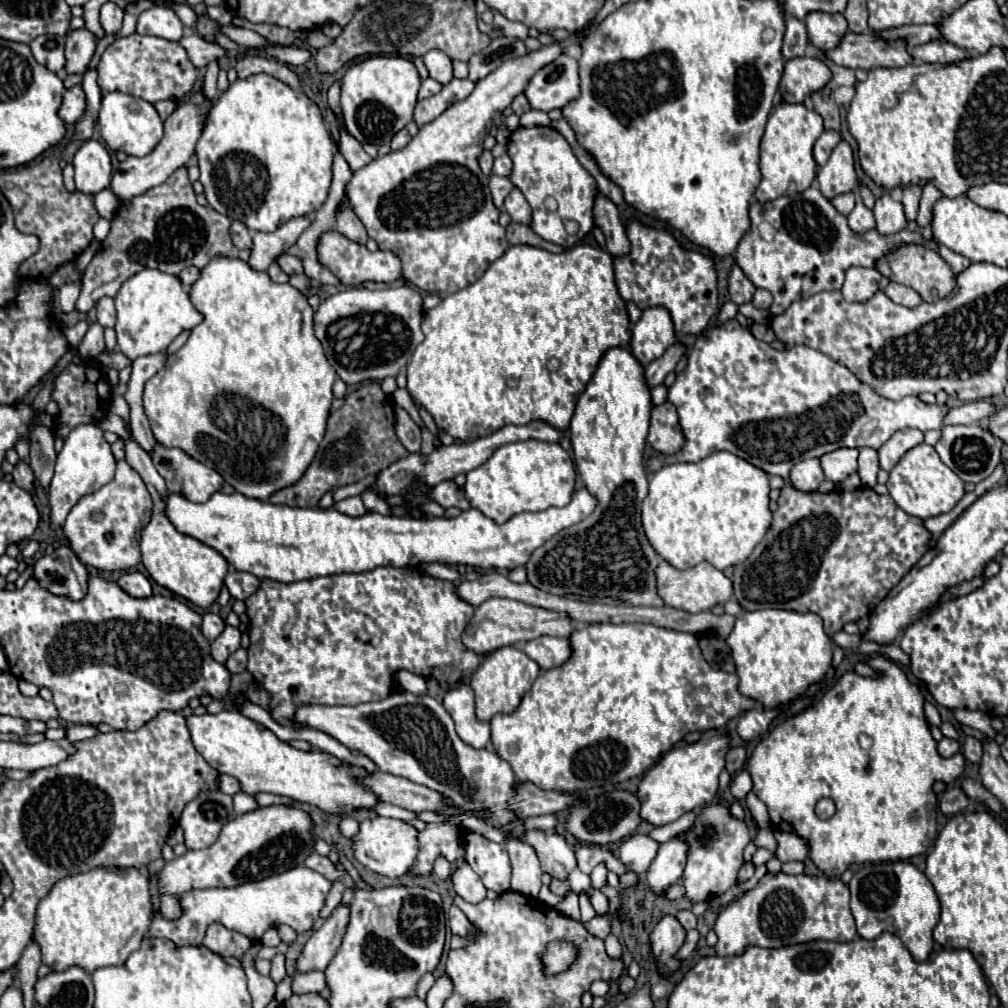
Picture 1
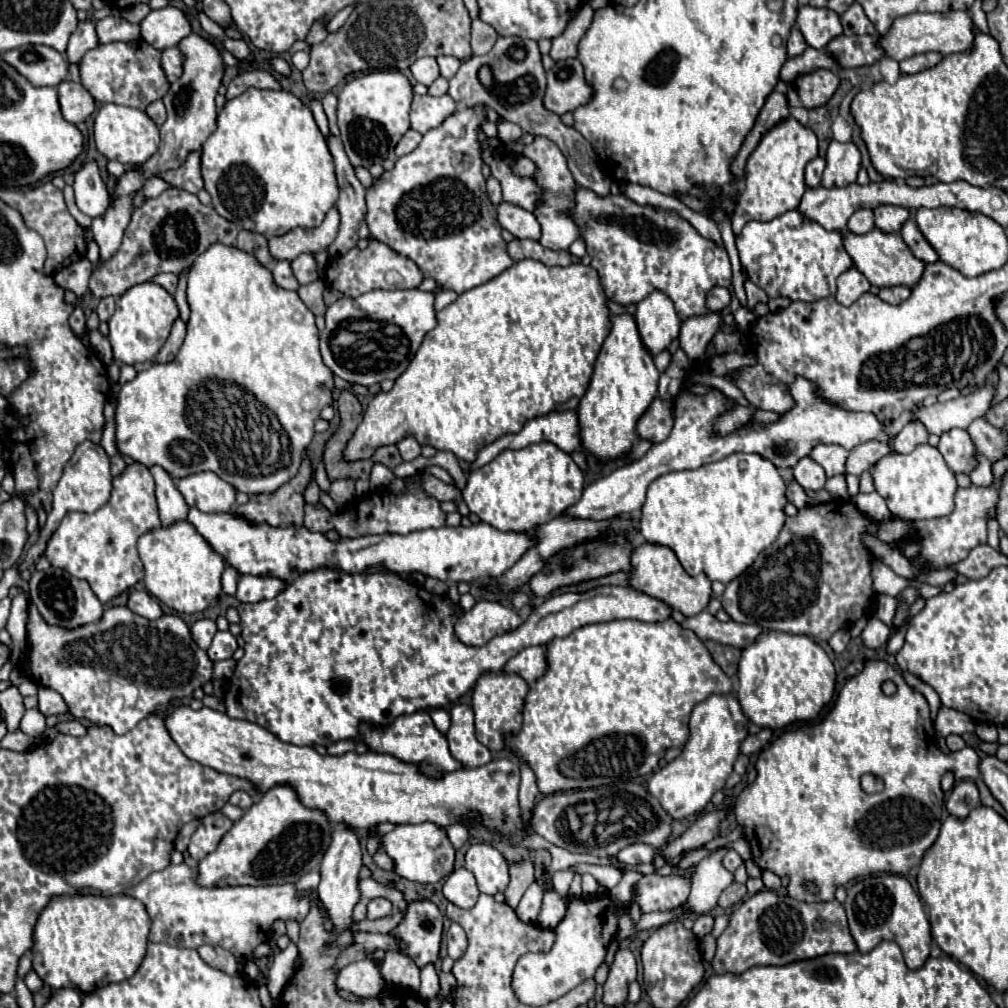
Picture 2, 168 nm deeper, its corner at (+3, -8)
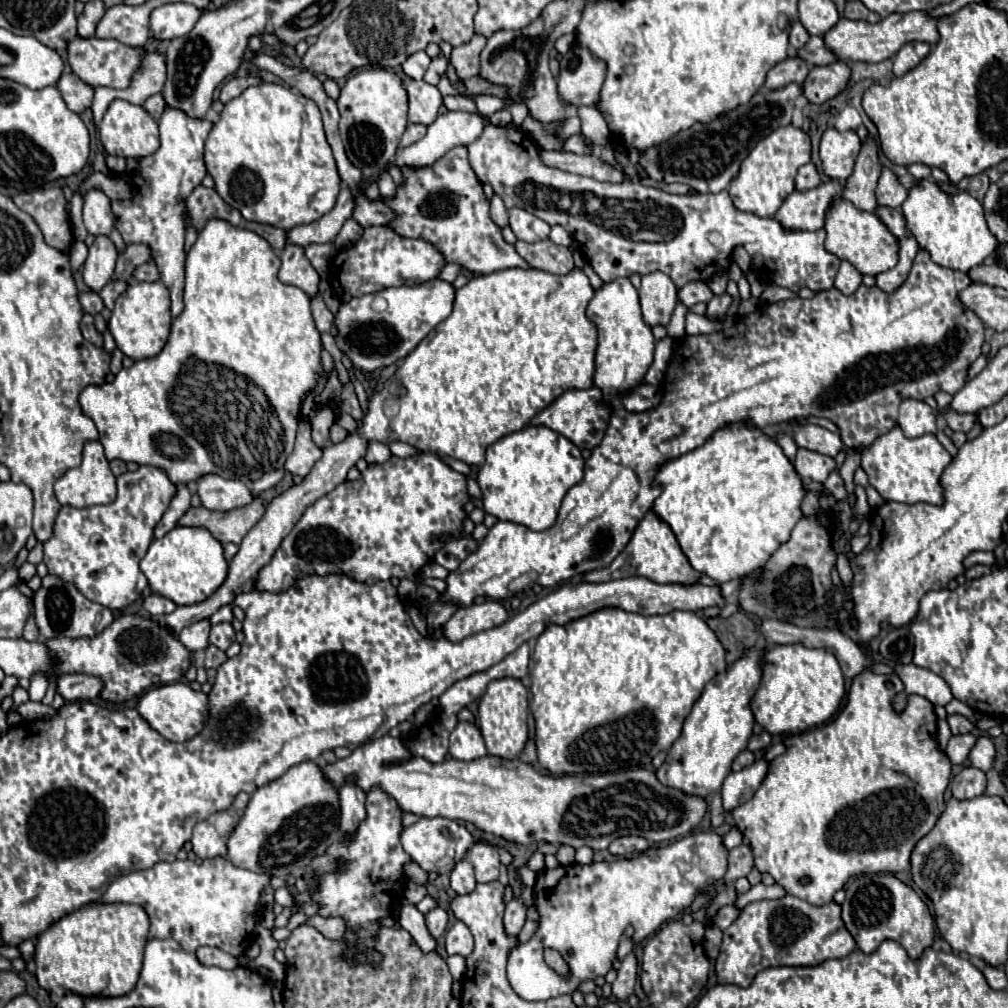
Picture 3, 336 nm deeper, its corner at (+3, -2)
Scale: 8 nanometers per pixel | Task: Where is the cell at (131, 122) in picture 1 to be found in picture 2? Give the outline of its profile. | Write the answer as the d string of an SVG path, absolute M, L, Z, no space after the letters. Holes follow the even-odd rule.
M106 103L100 107L96 121L94 121L94 137L96 137L96 147L106 159L116 159L120 163L144 163L148 161L160 143L158 127L156 123L140 109L134 107L124 107L116 103Z

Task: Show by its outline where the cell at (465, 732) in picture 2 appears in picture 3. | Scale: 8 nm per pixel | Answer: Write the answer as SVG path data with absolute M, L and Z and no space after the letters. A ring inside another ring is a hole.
M460 721L450 733L450 755L458 761L474 761L488 755L476 723Z

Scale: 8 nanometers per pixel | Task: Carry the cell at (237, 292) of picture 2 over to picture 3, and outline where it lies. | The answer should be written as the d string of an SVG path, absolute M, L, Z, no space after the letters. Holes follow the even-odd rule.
M208 221L206 229L202 229L202 233L198 233L198 239L196 243L192 245L188 257L186 257L186 285L184 285L184 311L176 317L176 321L172 323L172 331L170 331L170 337L164 345L164 349L156 355L156 357L150 357L150 359L142 359L142 361L136 361L130 369L122 369L112 383L106 383L106 385L100 385L100 387L86 387L82 393L80 393L80 405L82 405L82 411L94 419L96 427L98 427L98 433L100 433L100 443L104 445L104 451L106 451L106 457L108 459L122 459L122 461L134 461L138 465L150 465L150 467L158 467L162 469L168 479L172 483L190 483L190 481L196 481L198 477L206 475L206 473L216 473L220 477L226 477L226 479L238 479L242 483L248 483L248 481L254 481L258 479L260 475L264 473L270 473L272 469L282 469L284 467L284 461L286 457L292 453L294 449L294 439L296 439L296 431L298 431L298 411L306 399L306 395L316 389L318 381L322 379L322 359L320 359L320 353L322 353L322 343L320 343L320 333L314 325L314 317L312 317L312 311L310 311L310 297L298 289L298 287L292 287L292 285L284 285L280 279L278 279L278 269L280 269L280 259L278 255L270 249L270 245L258 237L256 233L248 231L248 229L240 229L240 227L232 227L230 223L226 221ZM236 375L242 375L250 381L254 381L254 385L264 391L274 415L256 415L254 419L250 419L250 415L246 417L240 417L238 413L238 399L234 397L232 389L232 381L236 381L234 377Z

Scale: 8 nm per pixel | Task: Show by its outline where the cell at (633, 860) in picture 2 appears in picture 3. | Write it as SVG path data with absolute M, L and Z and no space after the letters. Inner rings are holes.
M618 837L610 843L608 851L616 857L632 857L638 853L644 853L650 847L650 843L644 837Z

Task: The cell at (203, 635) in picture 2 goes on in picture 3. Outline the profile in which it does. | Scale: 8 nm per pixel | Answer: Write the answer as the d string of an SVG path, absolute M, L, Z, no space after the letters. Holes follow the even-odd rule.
M200 619L186 629L180 631L180 641L190 649L190 651L200 651L208 647L208 635L210 635L210 621Z

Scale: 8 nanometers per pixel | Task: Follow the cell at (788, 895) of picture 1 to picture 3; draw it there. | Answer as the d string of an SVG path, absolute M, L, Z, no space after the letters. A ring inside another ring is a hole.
M792 895L782 899L762 899L748 903L738 919L724 929L720 955L716 959L716 975L718 983L746 987L754 975L766 967L818 965L826 959L846 957L854 949L856 941L840 919L838 903L832 901L818 907Z

